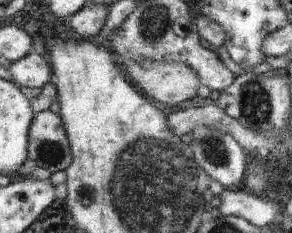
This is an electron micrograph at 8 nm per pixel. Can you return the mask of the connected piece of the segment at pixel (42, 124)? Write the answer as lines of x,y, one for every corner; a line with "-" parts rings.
48,110
34,115
28,135
27,158
50,173
70,166
71,146
59,114

